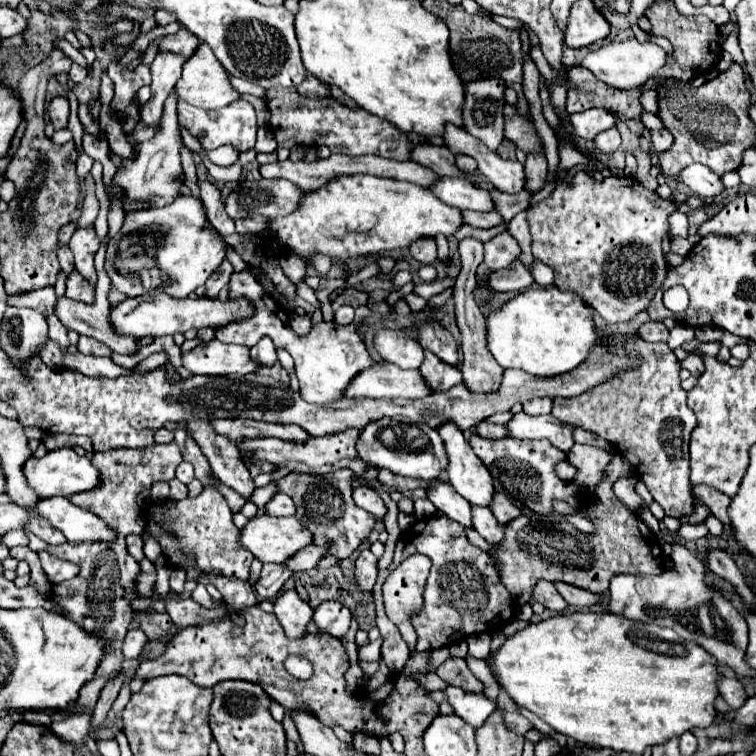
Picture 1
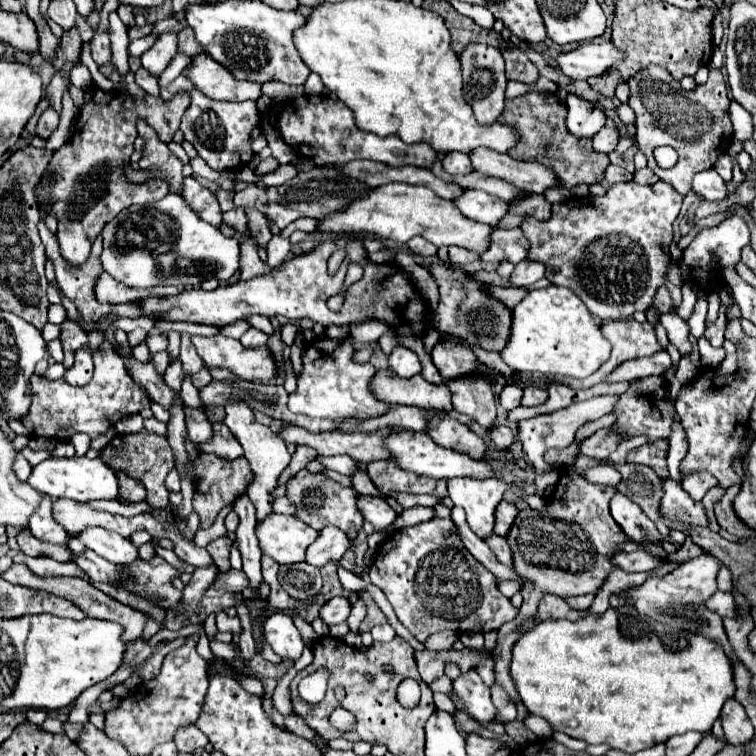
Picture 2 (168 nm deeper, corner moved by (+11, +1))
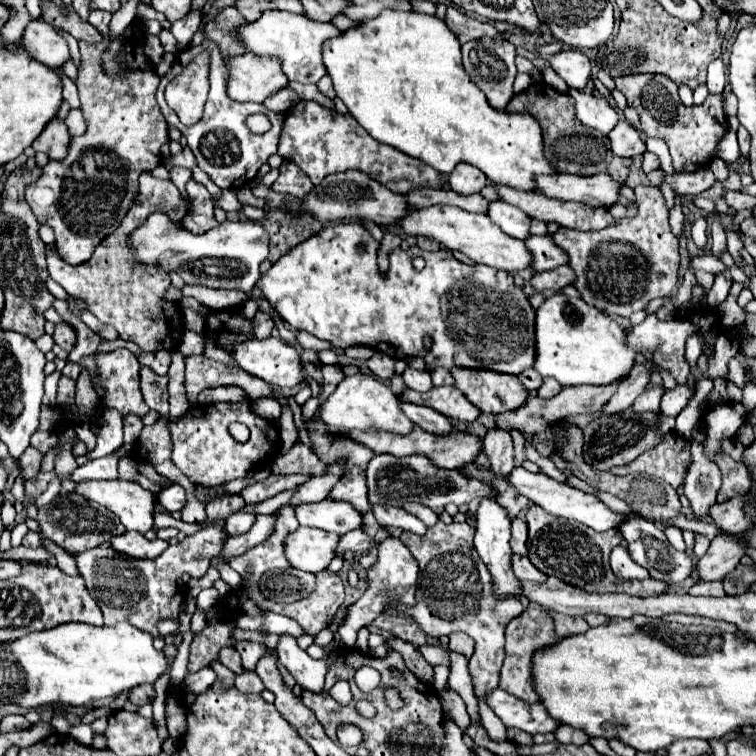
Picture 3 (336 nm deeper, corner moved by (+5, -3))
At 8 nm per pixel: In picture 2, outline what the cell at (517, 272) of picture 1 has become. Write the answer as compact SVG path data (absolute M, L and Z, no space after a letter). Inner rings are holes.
M520 262L516 264L512 276L510 276L510 284L512 286L528 286L534 284L536 280L544 278L544 266L540 262Z

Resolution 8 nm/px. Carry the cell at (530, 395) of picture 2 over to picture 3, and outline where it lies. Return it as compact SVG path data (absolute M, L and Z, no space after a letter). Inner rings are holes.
M544 378L544 384L540 386L538 396L540 398L552 398L552 396L556 396L560 392L560 388L562 386L558 382L554 382L554 378Z

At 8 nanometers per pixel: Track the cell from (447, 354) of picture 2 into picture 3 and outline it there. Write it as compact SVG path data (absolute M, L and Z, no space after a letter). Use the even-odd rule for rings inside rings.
M452 368L452 376L464 396L486 414L516 410L528 398L528 390L524 388L524 384L510 374Z

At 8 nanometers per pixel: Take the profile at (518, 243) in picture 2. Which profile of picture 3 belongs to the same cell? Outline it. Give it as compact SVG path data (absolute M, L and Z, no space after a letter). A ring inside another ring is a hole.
M550 234L546 236L530 236L526 238L526 246L530 248L534 256L534 270L544 272L544 270L554 270L562 264L568 264L566 252L554 244Z

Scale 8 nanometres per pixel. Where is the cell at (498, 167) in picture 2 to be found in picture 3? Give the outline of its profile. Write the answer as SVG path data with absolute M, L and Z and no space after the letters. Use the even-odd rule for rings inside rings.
M552 174L536 178L538 190L548 198L558 200L574 200L582 204L590 204L594 208L612 208L618 204L620 188L624 184L614 182L610 174L596 176L572 176L572 174Z

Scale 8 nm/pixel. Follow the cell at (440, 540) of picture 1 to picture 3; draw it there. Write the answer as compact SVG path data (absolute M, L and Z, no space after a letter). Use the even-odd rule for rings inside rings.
M438 522L436 526L428 528L424 536L402 532L400 542L418 560L420 576L418 576L418 590L416 590L418 604L412 608L402 606L398 610L408 612L418 622L418 626L434 638L440 638L442 634L452 634L452 632L464 632L476 642L476 652L472 658L472 666L468 670L472 676L474 694L478 696L482 724L488 730L492 740L506 740L506 726L502 726L502 722L496 718L490 706L486 706L486 694L498 688L500 668L504 662L504 630L512 618L522 614L524 606L516 598L500 600L492 594L492 576L486 564L478 558L472 538L474 538L474 528L466 522L464 524Z

